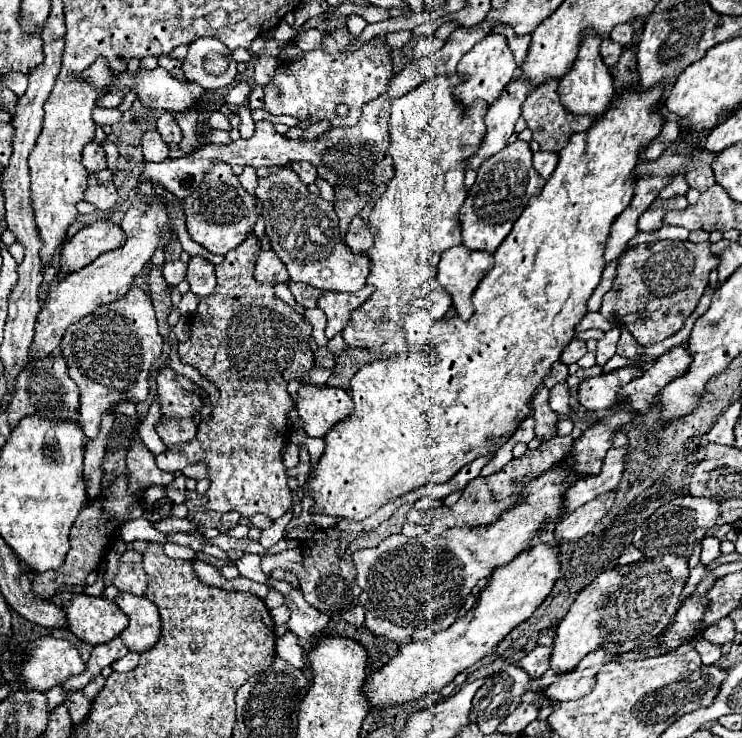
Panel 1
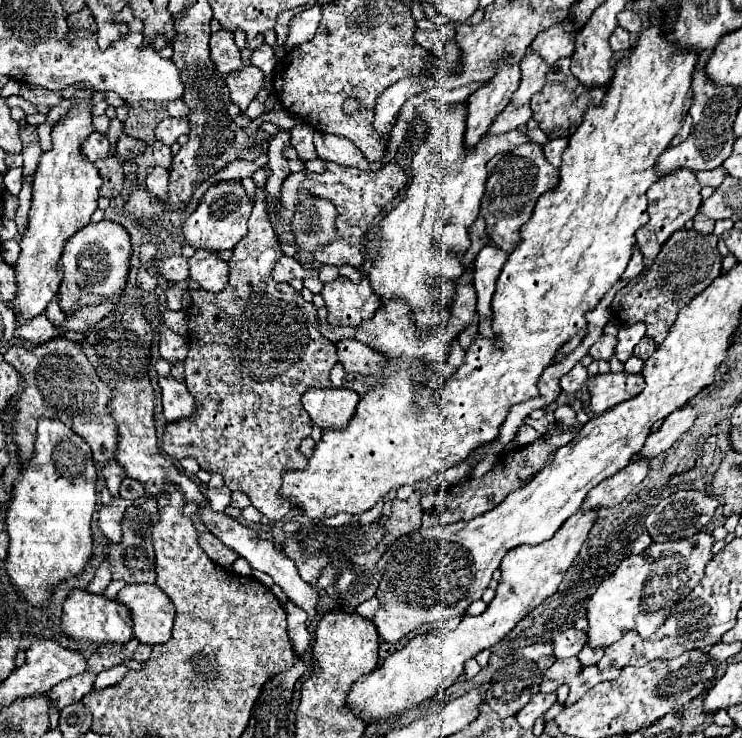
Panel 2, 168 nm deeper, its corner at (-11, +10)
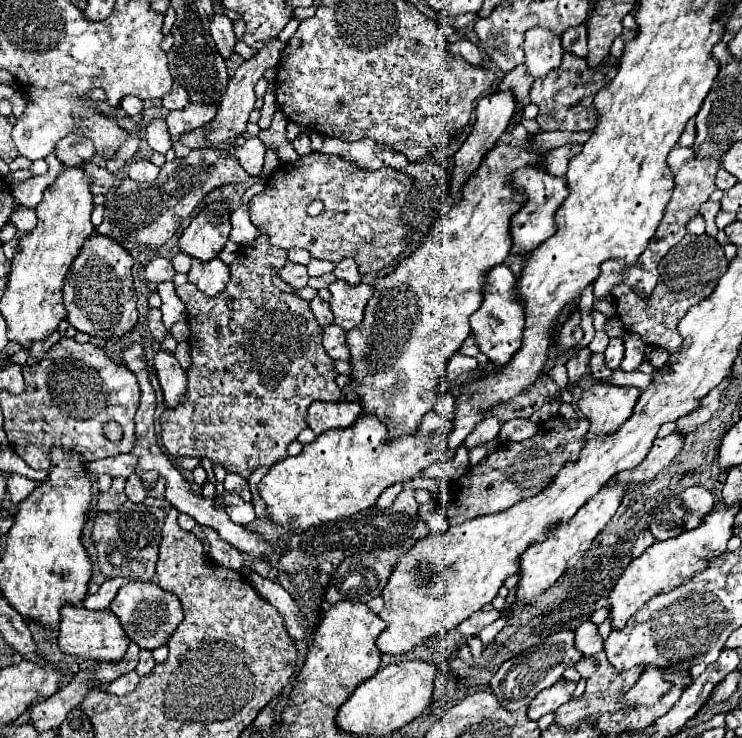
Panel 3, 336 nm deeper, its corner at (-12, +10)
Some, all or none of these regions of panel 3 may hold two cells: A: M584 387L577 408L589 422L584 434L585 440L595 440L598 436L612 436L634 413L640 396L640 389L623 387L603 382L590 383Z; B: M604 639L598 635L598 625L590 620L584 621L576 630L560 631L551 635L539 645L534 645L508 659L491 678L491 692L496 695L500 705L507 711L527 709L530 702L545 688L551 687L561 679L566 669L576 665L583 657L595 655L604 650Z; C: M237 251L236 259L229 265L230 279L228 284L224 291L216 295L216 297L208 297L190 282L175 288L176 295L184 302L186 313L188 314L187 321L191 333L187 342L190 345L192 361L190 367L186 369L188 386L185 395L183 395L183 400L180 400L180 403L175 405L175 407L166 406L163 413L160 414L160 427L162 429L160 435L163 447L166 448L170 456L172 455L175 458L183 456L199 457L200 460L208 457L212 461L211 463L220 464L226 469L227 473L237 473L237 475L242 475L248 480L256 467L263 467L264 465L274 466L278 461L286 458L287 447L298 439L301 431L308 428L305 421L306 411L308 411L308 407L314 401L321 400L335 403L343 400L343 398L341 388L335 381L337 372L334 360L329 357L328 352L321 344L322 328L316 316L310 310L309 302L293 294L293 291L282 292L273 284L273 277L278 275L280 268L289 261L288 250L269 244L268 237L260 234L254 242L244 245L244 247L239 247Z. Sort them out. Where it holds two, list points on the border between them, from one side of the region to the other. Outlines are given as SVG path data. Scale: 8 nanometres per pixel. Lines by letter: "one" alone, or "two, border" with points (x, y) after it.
A: one
B: two, border (575, 630), (574, 644), (585, 655)
C: one

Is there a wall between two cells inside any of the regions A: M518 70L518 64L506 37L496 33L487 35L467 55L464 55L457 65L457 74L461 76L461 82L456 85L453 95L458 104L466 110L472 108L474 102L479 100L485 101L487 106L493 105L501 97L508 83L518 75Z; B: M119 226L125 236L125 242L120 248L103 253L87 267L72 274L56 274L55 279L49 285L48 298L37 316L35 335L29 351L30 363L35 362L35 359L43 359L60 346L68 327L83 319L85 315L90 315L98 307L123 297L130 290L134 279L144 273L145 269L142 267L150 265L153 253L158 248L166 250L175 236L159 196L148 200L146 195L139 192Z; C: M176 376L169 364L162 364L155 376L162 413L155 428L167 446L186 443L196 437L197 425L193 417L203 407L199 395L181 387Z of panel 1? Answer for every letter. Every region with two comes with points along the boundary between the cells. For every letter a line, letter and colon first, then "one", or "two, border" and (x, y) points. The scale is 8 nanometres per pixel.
A: one
B: one
C: two, border (162, 417), (177, 418), (192, 418)

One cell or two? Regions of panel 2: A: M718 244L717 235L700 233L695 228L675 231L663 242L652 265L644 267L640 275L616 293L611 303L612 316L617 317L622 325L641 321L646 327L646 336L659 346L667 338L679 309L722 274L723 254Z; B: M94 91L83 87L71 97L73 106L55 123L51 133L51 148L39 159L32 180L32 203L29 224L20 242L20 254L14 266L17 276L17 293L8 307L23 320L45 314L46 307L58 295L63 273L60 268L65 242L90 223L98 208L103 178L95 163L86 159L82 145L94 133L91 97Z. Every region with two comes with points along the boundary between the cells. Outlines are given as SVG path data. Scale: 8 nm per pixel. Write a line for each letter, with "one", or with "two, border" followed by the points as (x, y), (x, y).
A: one
B: one

